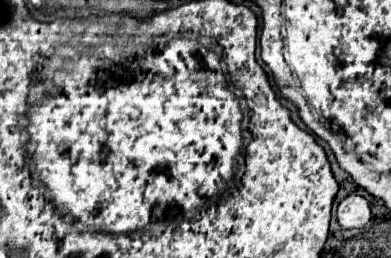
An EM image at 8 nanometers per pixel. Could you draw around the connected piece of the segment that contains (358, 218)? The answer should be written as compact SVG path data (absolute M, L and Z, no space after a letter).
M349 194L337 206L337 220L341 228L363 228L371 218L369 202L359 194Z

